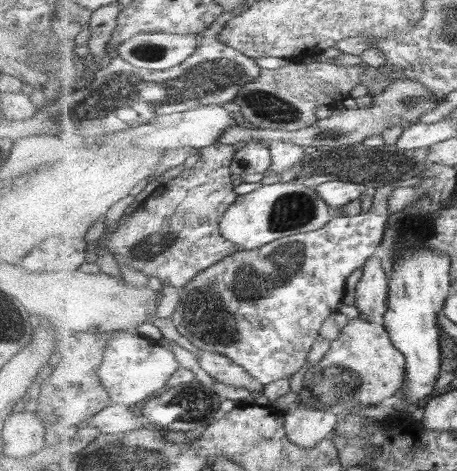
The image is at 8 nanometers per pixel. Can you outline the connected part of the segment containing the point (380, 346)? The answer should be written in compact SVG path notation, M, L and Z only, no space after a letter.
M355 318L342 329L341 335L332 341L331 349L314 366L305 373L304 395L305 404L315 409L322 409L337 415L349 411L359 411L367 405L379 405L389 397L395 397L401 389L406 387L406 355L394 346L390 333L384 325L371 323L369 319Z

